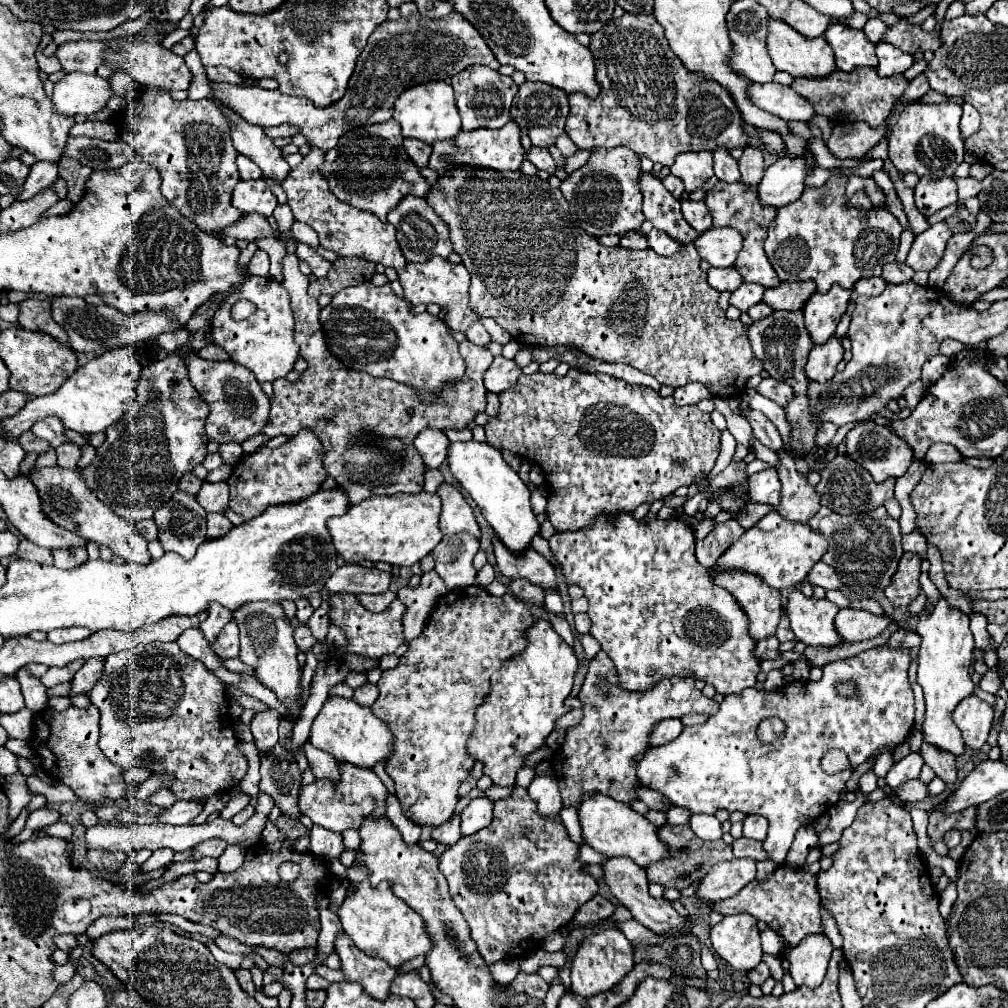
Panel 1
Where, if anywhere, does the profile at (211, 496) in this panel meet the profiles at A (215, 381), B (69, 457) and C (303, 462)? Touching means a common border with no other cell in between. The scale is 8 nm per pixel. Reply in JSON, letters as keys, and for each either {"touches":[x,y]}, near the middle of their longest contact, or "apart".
{"A":"apart","B":"apart","C":{"touches":[228,494]}}

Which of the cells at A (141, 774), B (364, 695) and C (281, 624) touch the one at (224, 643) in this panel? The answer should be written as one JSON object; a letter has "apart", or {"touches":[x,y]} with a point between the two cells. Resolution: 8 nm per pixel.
{"A":"apart","B":"apart","C":{"touches":[238,636]}}

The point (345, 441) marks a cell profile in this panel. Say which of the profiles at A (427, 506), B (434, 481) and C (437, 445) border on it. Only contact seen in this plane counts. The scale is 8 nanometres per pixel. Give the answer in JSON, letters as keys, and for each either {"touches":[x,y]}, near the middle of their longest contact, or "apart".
{"A":{"touches":[385,495]},"B":{"touches":[423,479]},"C":{"touches":[416,449]}}

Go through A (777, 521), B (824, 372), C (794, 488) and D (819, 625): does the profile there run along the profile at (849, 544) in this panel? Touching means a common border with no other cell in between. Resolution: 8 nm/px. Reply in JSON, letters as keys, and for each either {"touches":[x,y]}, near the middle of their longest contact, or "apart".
{"A":{"touches":[823,537]},"B":"apart","C":{"touches":[814,513]},"D":"apart"}

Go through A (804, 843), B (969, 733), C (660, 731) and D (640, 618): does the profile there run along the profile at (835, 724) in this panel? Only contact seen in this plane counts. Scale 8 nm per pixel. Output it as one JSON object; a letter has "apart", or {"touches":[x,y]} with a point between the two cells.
{"A":{"touches":[793,839]},"B":"apart","C":{"touches":[670,741]},"D":{"touches":[740,691]}}

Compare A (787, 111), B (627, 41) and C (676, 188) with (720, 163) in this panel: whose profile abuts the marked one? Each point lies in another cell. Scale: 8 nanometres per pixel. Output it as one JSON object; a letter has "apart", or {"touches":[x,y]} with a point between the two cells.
{"A":"apart","B":{"touches":[721,148]},"C":"apart"}

